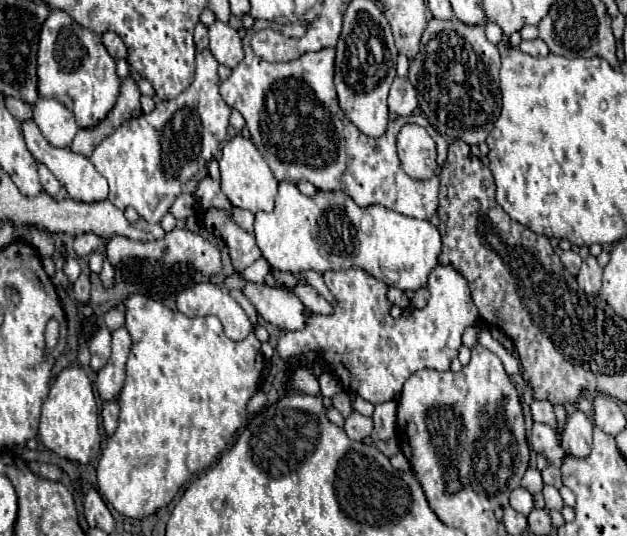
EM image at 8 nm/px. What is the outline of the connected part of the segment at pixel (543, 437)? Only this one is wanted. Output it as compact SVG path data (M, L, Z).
M534 422L532 432L530 432L530 444L538 454L544 454L548 458L548 462L554 466L560 466L562 458L566 456L562 446L558 446L558 442L556 442L554 430L548 424Z

